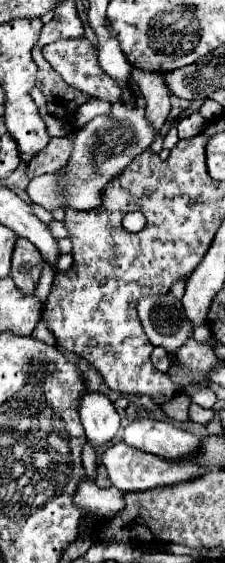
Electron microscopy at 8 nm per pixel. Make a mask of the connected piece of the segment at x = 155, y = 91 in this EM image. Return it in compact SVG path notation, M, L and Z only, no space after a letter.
M132 69L132 79L136 79L136 83L140 83L140 91L146 101L146 119L156 129L152 149L158 153L162 149L160 131L166 125L168 115L170 115L170 107L166 107L166 97L170 97L170 91L168 91L164 77L160 73Z

